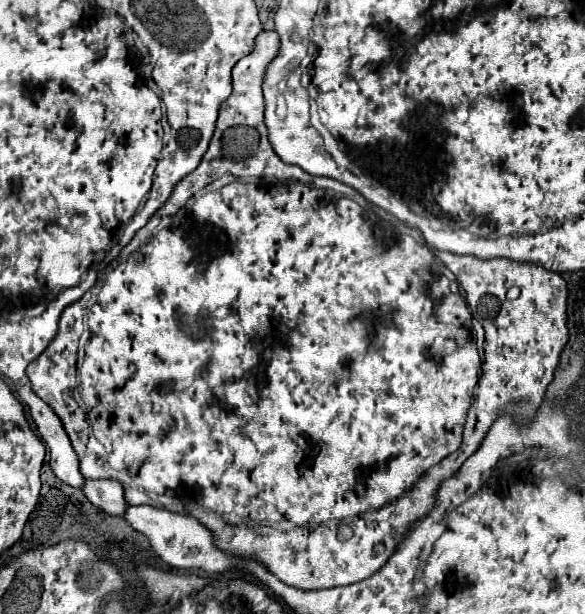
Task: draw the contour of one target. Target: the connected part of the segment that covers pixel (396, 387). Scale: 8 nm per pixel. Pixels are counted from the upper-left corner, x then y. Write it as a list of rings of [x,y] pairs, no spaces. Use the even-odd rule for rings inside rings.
[[[263,31],[263,33],[261,33],[261,35],[257,35],[257,43],[255,43],[255,45],[253,45],[253,51],[251,51],[251,53],[249,53],[249,55],[245,55],[245,57],[243,57],[243,59],[239,59],[239,61],[237,61],[237,65],[235,65],[235,67],[233,67],[233,93],[231,93],[231,97],[229,97],[229,99],[227,99],[227,101],[225,101],[225,103],[223,103],[223,105],[221,105],[221,109],[219,109],[219,119],[217,119],[217,129],[215,129],[215,135],[213,135],[213,139],[211,139],[211,143],[209,143],[209,149],[207,149],[207,153],[205,153],[205,155],[203,155],[203,159],[201,159],[201,163],[199,163],[199,167],[197,167],[197,169],[195,169],[195,171],[193,171],[193,173],[189,173],[189,175],[187,175],[187,177],[185,177],[185,179],[181,179],[181,183],[177,183],[177,187],[175,187],[175,189],[173,189],[173,193],[171,193],[171,197],[169,197],[169,201],[167,201],[167,203],[165,203],[165,207],[161,207],[161,217],[165,217],[165,215],[167,215],[167,217],[169,217],[169,219],[149,219],[149,223],[147,223],[147,225],[145,225],[145,227],[143,227],[143,229],[141,229],[141,231],[139,231],[139,233],[137,233],[137,235],[135,235],[135,237],[133,237],[133,239],[131,239],[131,243],[129,243],[129,245],[127,245],[127,247],[125,247],[125,249],[123,249],[123,251],[121,251],[121,255],[119,255],[119,259],[115,259],[115,261],[113,261],[113,263],[119,263],[119,265],[117,265],[117,267],[113,267],[113,271],[111,271],[111,265],[107,265],[107,269],[105,269],[105,271],[103,271],[103,273],[100,273],[100,274],[99,274],[99,278],[98,278],[98,281],[97,281],[97,283],[96,283],[96,284],[95,284],[95,286],[94,286],[94,287],[92,287],[92,288],[91,288],[91,289],[90,289],[90,290],[91,290],[91,292],[92,292],[92,295],[89,295],[89,293],[87,293],[87,295],[85,295],[85,297],[83,297],[83,299],[81,299],[81,301],[77,301],[77,303],[73,303],[73,305],[69,305],[69,307],[67,307],[67,313],[65,313],[65,311],[63,311],[63,313],[61,313],[61,319],[59,319],[59,333],[57,333],[57,335],[55,335],[55,339],[53,339],[53,341],[51,341],[51,343],[49,343],[49,347],[47,347],[47,349],[45,349],[45,351],[43,351],[43,355],[41,355],[41,357],[37,357],[37,359],[35,359],[35,361],[33,361],[33,363],[31,363],[31,365],[29,365],[29,367],[27,367],[27,377],[29,377],[29,381],[31,381],[31,389],[33,389],[33,391],[35,391],[35,395],[39,395],[39,397],[41,397],[41,399],[43,399],[43,401],[45,401],[45,403],[47,403],[47,405],[49,405],[49,407],[51,407],[51,409],[53,409],[53,405],[55,405],[55,403],[63,403],[63,407],[69,407],[69,413],[67,413],[67,415],[73,415],[73,413],[75,413],[75,417],[73,417],[73,419],[85,419],[85,421],[87,421],[87,423],[85,423],[85,431],[87,431],[87,426],[89,426],[89,427],[88,427],[88,429],[89,429],[89,436],[88,436],[88,442],[87,442],[87,446],[86,446],[86,453],[87,453],[87,455],[91,455],[91,462],[94,462],[94,463],[101,463],[101,461],[103,461],[103,463],[105,463],[105,467],[107,467],[107,471],[105,471],[105,475],[101,475],[101,479],[113,479],[113,480],[116,480],[116,481],[119,481],[119,482],[121,482],[121,483],[122,483],[122,484],[123,484],[123,485],[122,485],[122,486],[123,486],[123,488],[124,488],[124,492],[125,492],[125,493],[124,493],[124,496],[125,496],[125,501],[127,501],[127,503],[129,503],[129,505],[151,505],[151,506],[154,506],[154,507],[161,507],[161,508],[163,508],[163,509],[171,509],[171,512],[175,512],[175,513],[187,513],[187,515],[193,515],[193,517],[197,517],[197,519],[199,519],[199,521],[201,521],[201,523],[203,523],[203,525],[205,525],[205,527],[207,527],[207,529],[209,529],[209,531],[211,531],[211,533],[213,533],[213,541],[215,541],[215,545],[217,545],[217,547],[219,547],[219,549],[221,549],[221,551],[225,551],[225,553],[229,553],[229,555],[239,555],[239,557],[251,557],[251,559],[255,559],[255,561],[259,561],[259,563],[263,563],[263,565],[265,565],[265,567],[267,567],[267,569],[269,569],[269,571],[271,571],[271,573],[273,573],[273,575],[275,575],[275,577],[279,577],[279,579],[281,579],[281,581],[283,581],[283,583],[285,583],[285,575],[297,575],[297,579],[305,579],[305,575],[317,575],[317,579],[357,579],[357,581],[363,581],[363,579],[367,579],[367,577],[371,577],[371,575],[373,575],[373,573],[375,573],[375,571],[379,571],[379,569],[377,569],[377,567],[379,567],[379,559],[385,559],[385,557],[387,557],[387,559],[389,559],[389,557],[391,557],[391,555],[393,555],[393,551],[395,551],[395,547],[397,547],[397,543],[399,543],[399,541],[401,541],[401,539],[403,539],[403,535],[405,535],[405,531],[407,531],[407,527],[409,527],[409,525],[411,525],[411,523],[413,523],[413,521],[417,521],[417,519],[421,519],[421,517],[423,517],[423,515],[425,515],[425,513],[429,513],[429,511],[431,511],[431,507],[433,507],[433,503],[435,503],[435,493],[437,493],[437,489],[439,489],[439,485],[441,485],[441,481],[443,481],[443,479],[447,479],[447,477],[451,477],[451,475],[455,475],[455,471],[457,471],[457,469],[459,469],[459,467],[461,467],[461,465],[463,465],[463,461],[465,461],[465,459],[467,459],[467,457],[469,457],[469,455],[473,455],[473,453],[475,453],[475,451],[477,451],[477,449],[479,449],[479,445],[481,445],[481,441],[483,441],[483,439],[485,439],[485,435],[487,435],[487,431],[489,431],[489,427],[491,427],[491,425],[493,425],[493,421],[495,421],[495,419],[497,419],[497,417],[499,417],[499,415],[501,415],[501,411],[505,411],[505,413],[511,413],[511,415],[513,415],[513,417],[515,417],[515,419],[519,419],[519,421],[521,421],[521,423],[523,423],[523,421],[525,421],[525,419],[529,419],[529,415],[533,415],[533,413],[535,413],[535,411],[537,411],[537,407],[539,407],[539,403],[541,403],[541,401],[543,401],[543,397],[545,397],[545,389],[547,389],[547,385],[549,385],[549,383],[551,383],[551,381],[553,381],[553,371],[555,371],[555,367],[557,367],[557,363],[559,363],[559,355],[561,355],[561,351],[563,351],[563,347],[565,347],[565,343],[567,343],[567,341],[569,341],[569,329],[567,329],[567,313],[565,313],[565,311],[567,311],[567,293],[569,293],[569,291],[567,291],[567,283],[565,283],[565,279],[563,279],[563,277],[561,277],[561,275],[559,275],[559,273],[553,273],[553,271],[547,271],[547,269],[543,269],[543,267],[539,267],[539,265],[523,265],[523,263],[515,263],[515,261],[509,261],[509,259],[479,259],[479,257],[473,257],[473,255],[453,255],[453,253],[443,253],[443,251],[439,251],[439,253],[437,253],[437,257],[439,257],[439,259],[441,259],[441,261],[443,261],[443,263],[445,263],[445,265],[447,265],[447,267],[449,267],[449,269],[451,269],[451,271],[453,271],[453,275],[455,275],[455,277],[457,277],[457,281],[459,281],[459,285],[461,285],[461,287],[463,287],[463,291],[465,291],[465,299],[467,299],[467,305],[469,305],[469,311],[471,311],[471,313],[469,313],[469,311],[467,311],[467,305],[465,305],[465,299],[463,299],[463,297],[461,297],[461,293],[459,293],[459,285],[457,285],[457,281],[449,281],[449,279],[447,279],[447,277],[445,277],[445,275],[441,275],[441,273],[439,273],[439,267],[437,267],[437,261],[435,261],[435,255],[433,255],[433,253],[431,253],[431,249],[429,249],[429,247],[425,247],[425,245],[421,245],[421,243],[417,243],[417,241],[415,241],[415,239],[413,239],[413,237],[411,237],[411,235],[409,235],[409,233],[399,233],[399,229],[395,229],[395,227],[393,227],[393,225],[391,225],[391,223],[385,223],[385,221],[381,221],[381,219],[389,219],[389,217],[383,217],[383,215],[379,215],[379,213],[377,213],[377,211],[375,211],[375,209],[373,209],[373,207],[369,207],[369,205],[365,205],[365,207],[367,207],[367,209],[369,209],[369,211],[371,211],[371,213],[373,213],[373,215],[377,215],[377,219],[373,219],[373,217],[371,217],[371,213],[369,213],[369,211],[367,211],[367,209],[365,209],[365,207],[361,207],[361,205],[359,205],[359,203],[363,203],[363,197],[361,197],[361,195],[359,195],[359,193],[357,193],[357,191],[355,191],[355,189],[351,189],[351,187],[347,187],[347,185],[343,185],[343,183],[339,183],[339,181],[333,181],[333,179],[327,179],[327,177],[313,177],[313,179],[315,179],[315,181],[317,181],[317,179],[319,179],[319,183],[315,183],[315,185],[317,185],[317,187],[315,187],[315,185],[309,185],[309,183],[303,183],[303,181],[295,181],[295,179],[297,179],[297,173],[301,173],[301,169],[299,169],[299,167],[295,167],[295,165],[287,165],[287,163],[283,163],[283,161],[281,161],[281,159],[279,159],[279,157],[277,157],[277,153],[275,153],[275,151],[273,151],[273,147],[271,147],[271,143],[269,143],[269,139],[267,139],[267,127],[265,127],[265,123],[263,123],[263,109],[265,109],[265,103],[263,103],[263,93],[261,93],[261,83],[263,83],[263,75],[265,75],[265,67],[267,67],[267,65],[269,65],[269,61],[271,61],[271,59],[273,59],[273,57],[275,57],[275,55],[277,55],[277,51],[279,51],[279,35],[277,35],[277,33],[275,33],[275,31]],[[323,181],[333,181],[333,183],[335,183],[335,185],[339,185],[339,187],[345,187],[345,189],[349,189],[349,191],[341,191],[341,193],[343,193],[343,195],[349,195],[349,197],[353,197],[353,199],[355,199],[355,201],[357,201],[357,203],[355,203],[355,201],[353,201],[353,199],[349,199],[349,197],[343,197],[343,195],[333,195],[333,193],[331,193],[331,191],[327,191],[327,189],[319,189],[319,187],[321,187],[321,183],[323,183]],[[511,287],[519,287],[519,289],[521,289],[521,295],[519,295],[519,297],[517,297],[517,301],[509,301],[509,299],[507,299],[507,291],[509,291],[509,289],[511,289]],[[377,310],[381,310],[381,311],[383,311],[383,312],[385,312],[385,311],[389,311],[389,319],[379,319],[379,317],[377,317]],[[471,315],[473,315],[473,317],[475,317],[475,319],[477,319],[477,321],[479,321],[479,323],[481,323],[481,325],[483,325],[483,329],[485,329],[485,361],[483,361],[483,365],[481,365],[481,359],[479,359],[479,353],[477,353],[477,347],[475,347],[475,339],[473,339],[473,335],[475,335],[475,333],[473,333],[473,327],[471,327]],[[475,385],[477,385],[477,391],[475,391],[475,399],[477,399],[477,407],[475,407],[475,413],[477,413],[477,417],[475,417],[475,421],[473,421],[473,423],[471,423],[471,417],[469,417],[469,421],[467,421],[467,423],[465,423],[465,419],[467,419],[467,411],[469,411],[469,407],[471,407],[471,401],[473,401],[473,387],[475,387]],[[315,497],[319,497],[319,499],[321,499],[321,503],[319,503],[319,507],[317,507],[317,503],[315,503]],[[343,517],[353,517],[353,519],[349,519],[349,525],[351,525],[351,529],[353,529],[353,537],[351,537],[351,539],[345,539],[345,541],[343,541],[343,539],[339,539],[339,537],[337,537],[337,527],[339,527],[339,523],[325,523],[325,521],[327,521],[327,519],[343,519]]]

